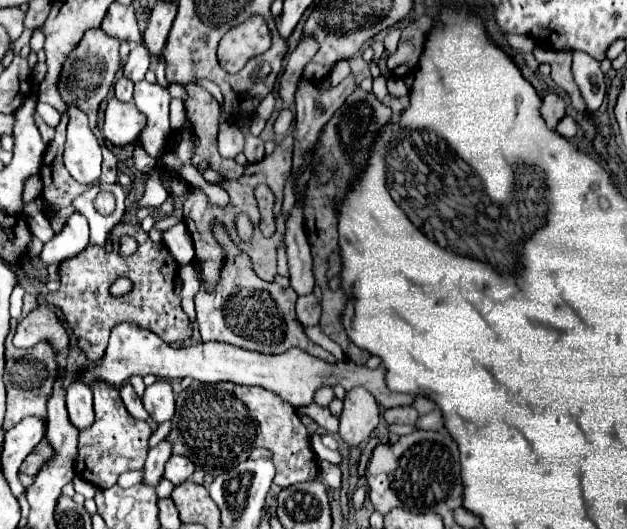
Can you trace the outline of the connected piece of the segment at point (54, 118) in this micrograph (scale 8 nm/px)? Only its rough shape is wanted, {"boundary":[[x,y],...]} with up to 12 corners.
{"boundary":[[38,102],[36,113],[51,127],[61,114],[48,104]]}

